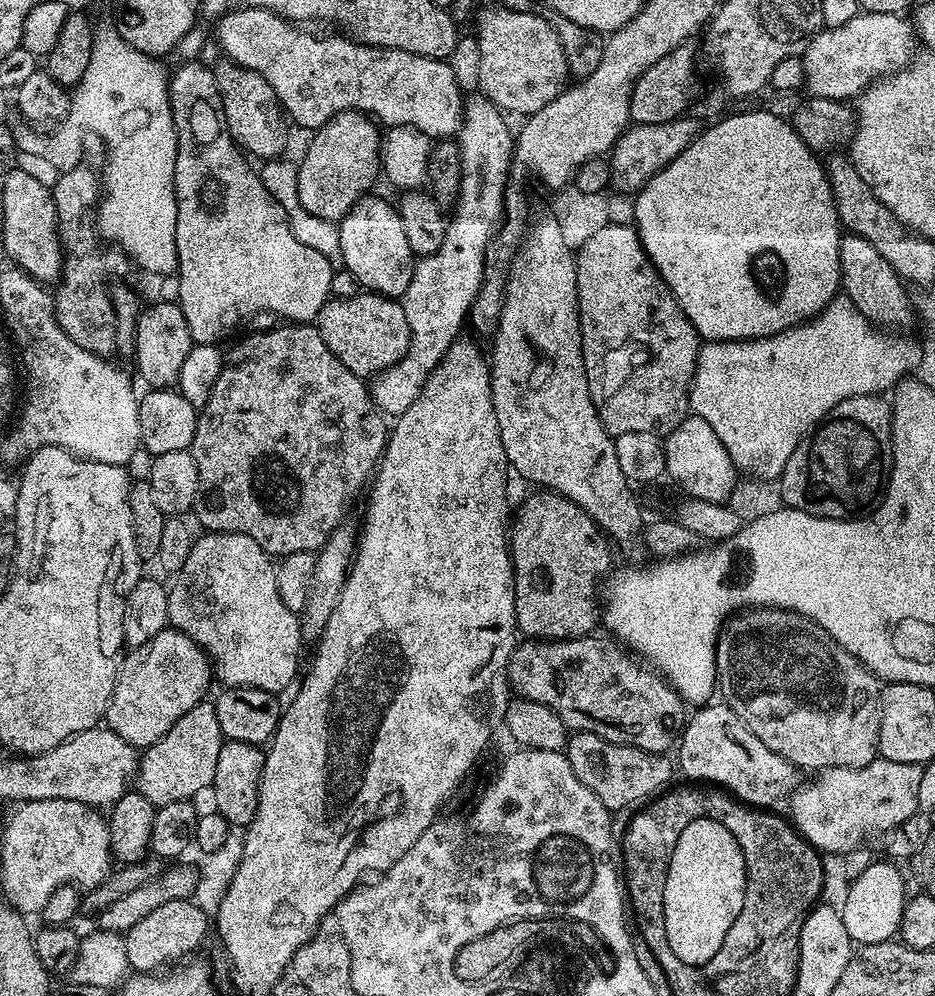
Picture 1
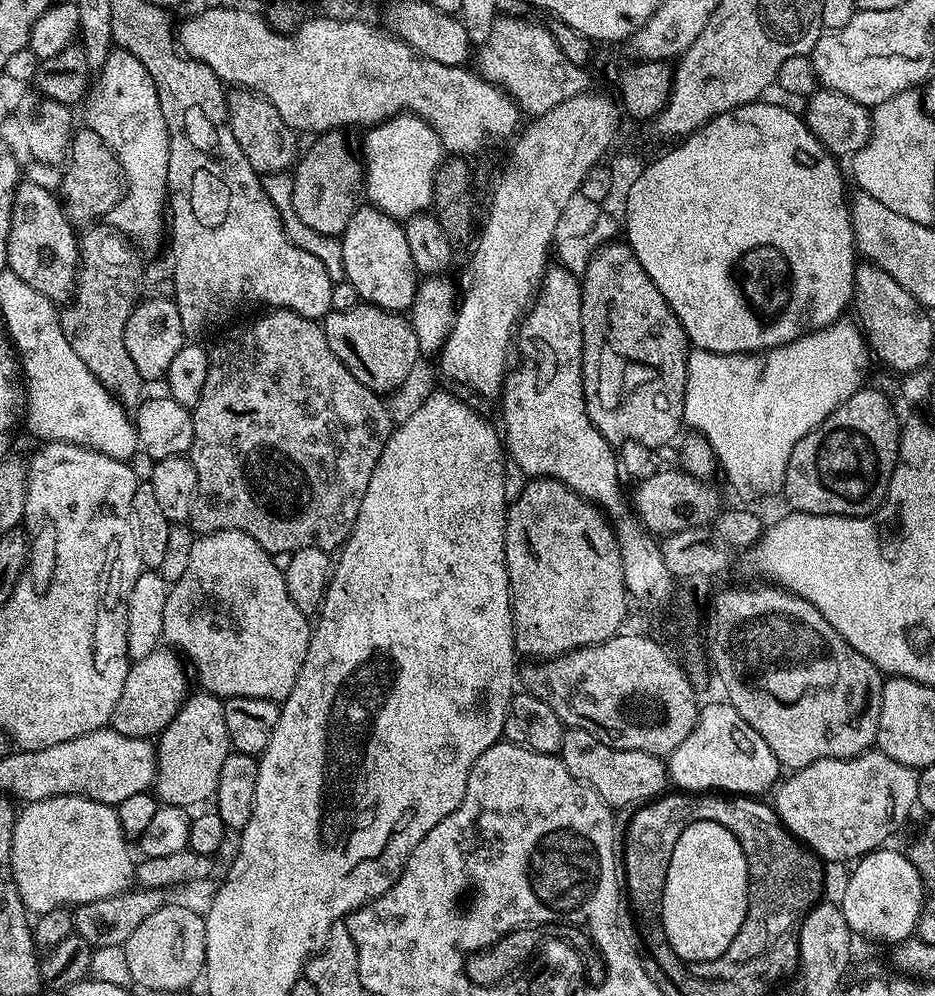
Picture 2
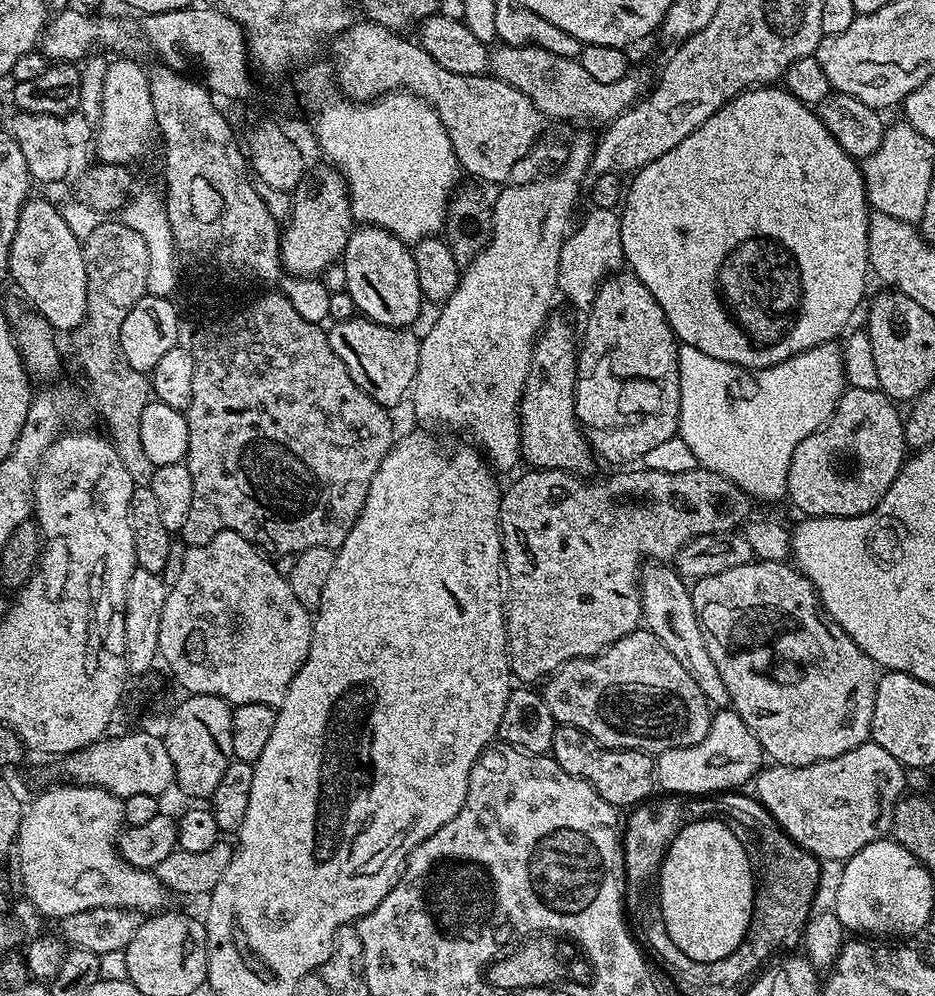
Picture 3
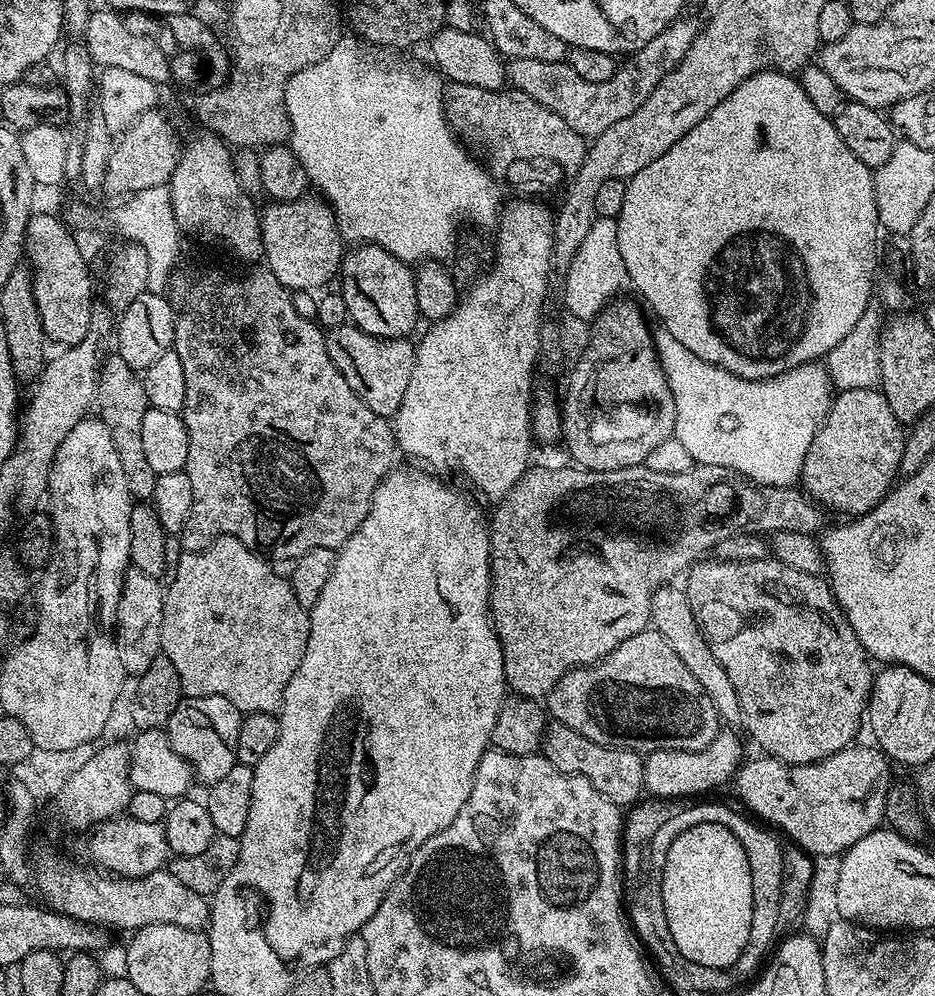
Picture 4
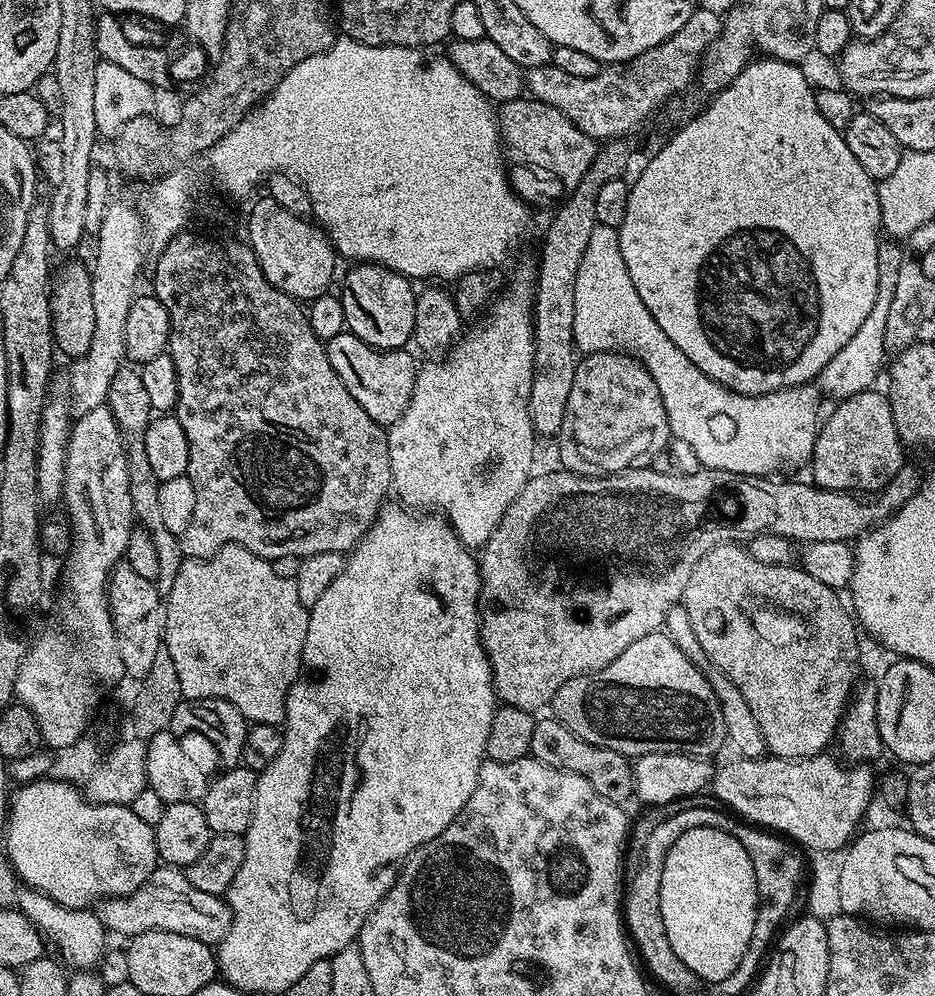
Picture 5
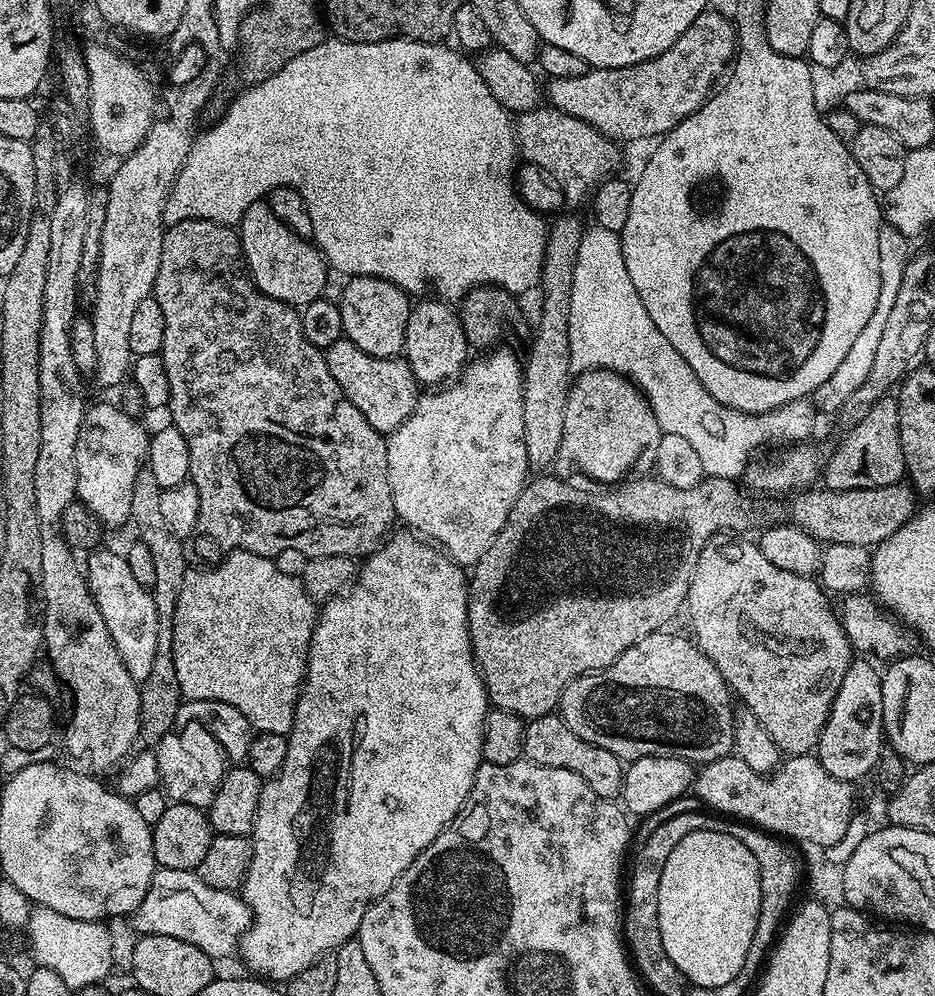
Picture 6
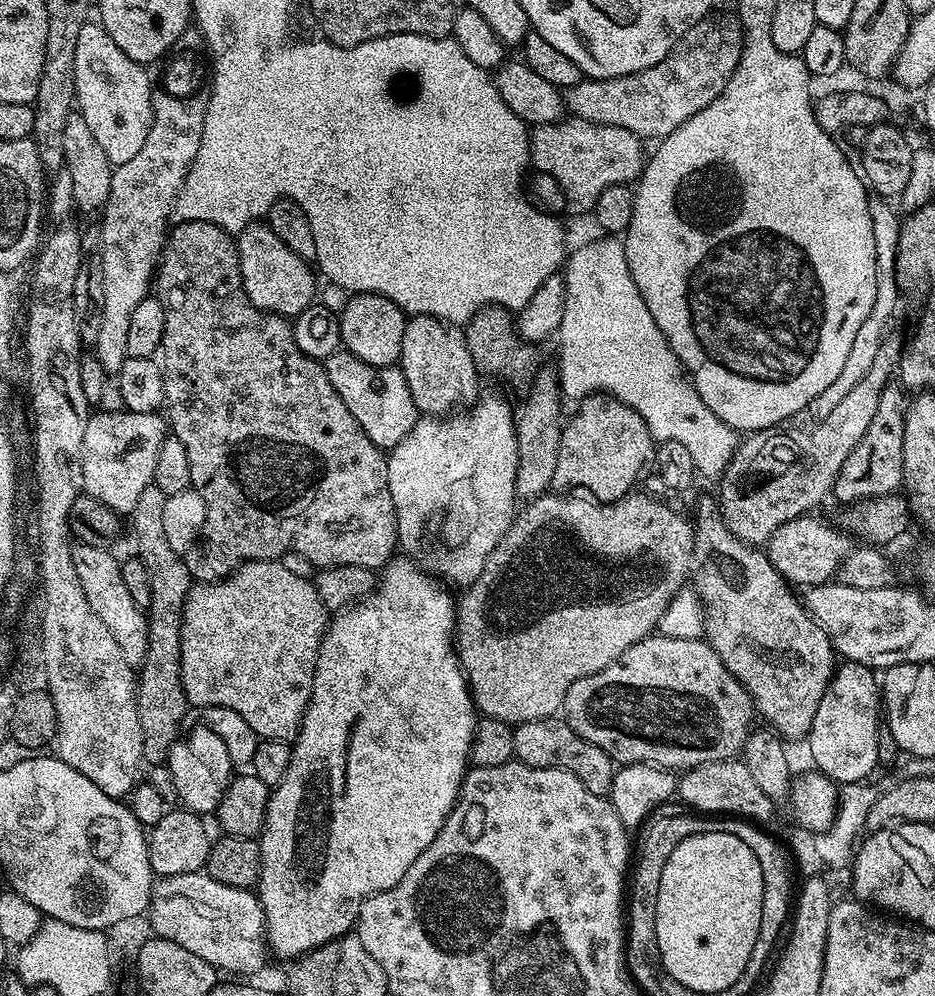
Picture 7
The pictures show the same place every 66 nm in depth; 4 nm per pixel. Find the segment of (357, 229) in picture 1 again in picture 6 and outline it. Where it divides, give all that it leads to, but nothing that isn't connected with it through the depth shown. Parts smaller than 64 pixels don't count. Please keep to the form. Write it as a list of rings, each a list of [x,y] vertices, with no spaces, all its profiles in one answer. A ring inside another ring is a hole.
[[[353,276],[343,285],[338,303],[344,336],[354,342],[358,350],[366,350],[366,354],[371,356],[389,358],[399,357],[403,353],[406,322],[412,313],[413,301],[398,284],[383,280],[381,276]]]

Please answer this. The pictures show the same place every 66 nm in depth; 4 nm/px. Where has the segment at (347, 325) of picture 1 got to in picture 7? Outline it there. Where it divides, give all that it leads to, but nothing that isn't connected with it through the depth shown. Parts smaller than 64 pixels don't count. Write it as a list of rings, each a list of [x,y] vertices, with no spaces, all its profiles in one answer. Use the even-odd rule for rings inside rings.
[[[341,350],[330,354],[330,358],[323,360],[326,378],[330,378],[330,386],[338,390],[338,398],[346,402],[346,410],[354,414],[358,426],[374,442],[374,446],[381,450],[391,450],[414,430],[418,413],[414,406],[414,398],[410,398],[410,386],[406,386],[406,378],[398,366],[370,366],[362,362],[354,354]]]

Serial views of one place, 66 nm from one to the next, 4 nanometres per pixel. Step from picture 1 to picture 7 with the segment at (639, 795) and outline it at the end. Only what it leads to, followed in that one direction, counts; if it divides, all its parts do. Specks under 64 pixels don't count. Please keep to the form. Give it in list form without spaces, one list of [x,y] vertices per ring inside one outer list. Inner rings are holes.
[[[549,718],[522,722],[513,727],[512,737],[514,738],[512,754],[519,763],[535,768],[561,768],[574,774],[574,778],[578,778],[578,782],[582,782],[582,786],[586,786],[590,794],[607,797],[611,793],[617,765],[606,754],[606,750],[594,746],[594,742],[586,742],[586,738],[579,736],[569,726],[567,720]]]

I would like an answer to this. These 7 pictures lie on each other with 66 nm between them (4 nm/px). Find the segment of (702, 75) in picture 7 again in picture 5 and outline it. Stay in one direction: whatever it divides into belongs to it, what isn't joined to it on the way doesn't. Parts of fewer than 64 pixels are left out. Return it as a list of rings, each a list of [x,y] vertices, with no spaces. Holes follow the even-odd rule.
[[[701,6],[690,14],[686,26],[678,30],[666,42],[638,54],[627,64],[610,64],[601,67],[599,74],[594,78],[574,78],[574,74],[566,74],[566,70],[558,70],[552,63],[543,64],[541,68],[530,68],[526,72],[526,88],[535,99],[546,102],[546,106],[554,106],[554,110],[562,110],[582,134],[586,134],[591,140],[597,142],[607,142],[619,138],[631,137],[631,132],[639,124],[644,124],[671,96],[676,96],[679,92],[687,90],[697,79],[700,62],[704,59],[704,54],[709,46],[718,38],[720,25],[722,23],[721,13],[716,13],[714,9]]]

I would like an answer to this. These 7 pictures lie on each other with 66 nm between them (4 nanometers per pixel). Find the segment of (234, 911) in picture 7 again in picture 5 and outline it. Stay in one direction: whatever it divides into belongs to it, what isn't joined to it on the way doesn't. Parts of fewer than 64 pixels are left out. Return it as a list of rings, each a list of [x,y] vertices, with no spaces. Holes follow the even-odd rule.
[[[158,866],[132,896],[101,900],[94,911],[109,933],[117,932],[123,938],[161,928],[198,938],[202,943],[214,946],[229,932],[232,924],[232,911],[223,897],[206,894],[204,890],[191,885],[181,869],[171,866]]]

